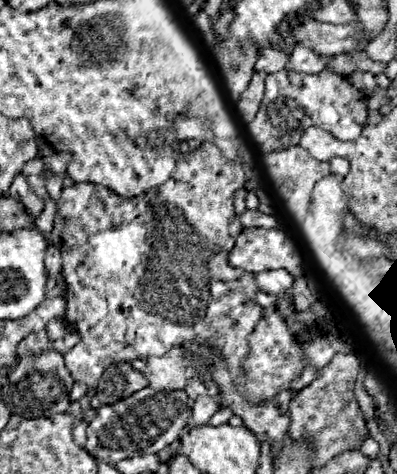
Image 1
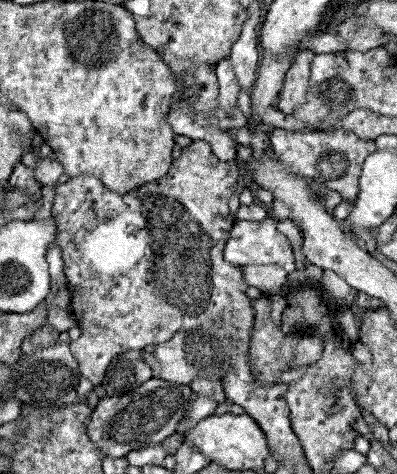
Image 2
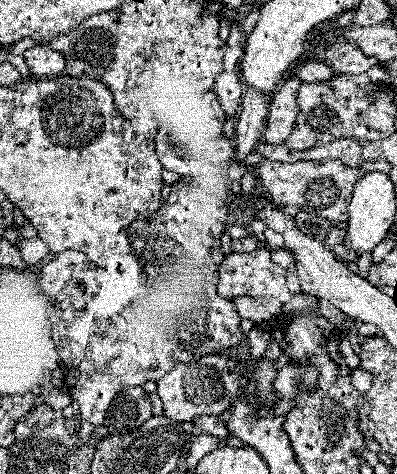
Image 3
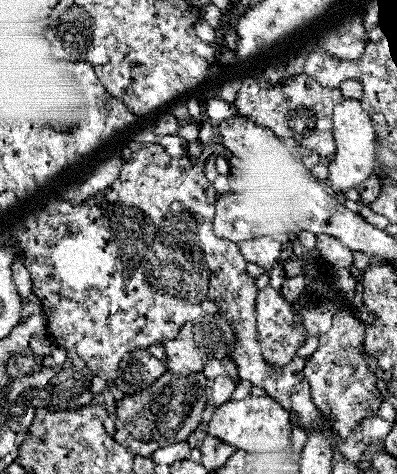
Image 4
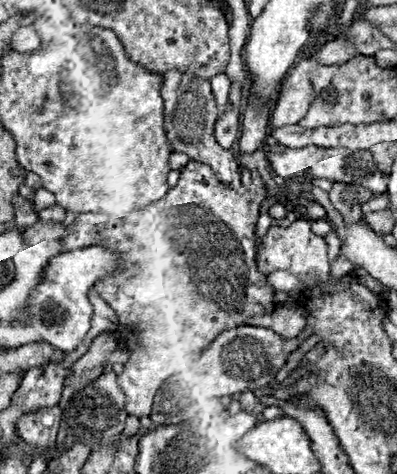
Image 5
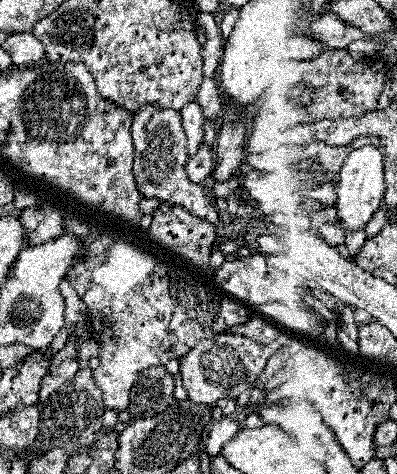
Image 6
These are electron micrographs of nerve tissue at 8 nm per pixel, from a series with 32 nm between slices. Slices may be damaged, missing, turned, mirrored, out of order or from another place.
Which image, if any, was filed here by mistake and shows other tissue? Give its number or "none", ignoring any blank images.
none

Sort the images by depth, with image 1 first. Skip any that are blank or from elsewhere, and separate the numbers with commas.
1, 4, 2, 3, 6, 5

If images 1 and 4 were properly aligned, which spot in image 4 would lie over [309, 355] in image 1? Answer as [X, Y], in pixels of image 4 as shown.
[311, 321]

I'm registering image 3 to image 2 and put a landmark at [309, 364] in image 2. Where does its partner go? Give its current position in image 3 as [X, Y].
[309, 393]

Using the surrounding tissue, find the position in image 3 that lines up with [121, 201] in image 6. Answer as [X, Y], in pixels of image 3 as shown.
[142, 169]

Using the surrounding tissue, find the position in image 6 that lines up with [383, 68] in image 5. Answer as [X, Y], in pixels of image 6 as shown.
[356, 59]

